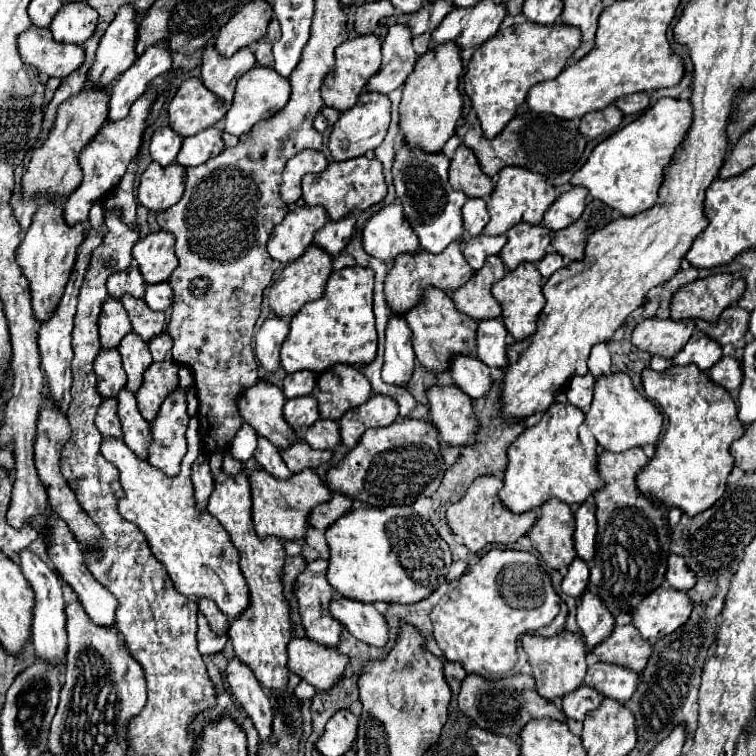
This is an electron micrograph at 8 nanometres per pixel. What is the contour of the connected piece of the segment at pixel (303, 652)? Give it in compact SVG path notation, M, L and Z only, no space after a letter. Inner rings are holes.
M294 638L288 644L288 668L316 690L334 688L350 666L350 658L336 648L326 648L308 638Z

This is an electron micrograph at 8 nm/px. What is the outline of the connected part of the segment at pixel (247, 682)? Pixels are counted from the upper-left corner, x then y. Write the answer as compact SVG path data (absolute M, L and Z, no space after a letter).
M234 658L228 662L226 680L230 684L234 698L242 704L242 708L246 710L246 714L254 722L260 740L268 740L272 734L274 706L272 706L272 700L260 688L252 670Z

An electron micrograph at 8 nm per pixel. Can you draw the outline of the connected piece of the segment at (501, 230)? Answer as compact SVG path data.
M508 166L502 168L498 174L498 182L496 188L488 200L488 212L490 212L490 222L484 228L484 234L488 236L500 236L506 234L512 226L516 226L518 222L528 222L528 224L540 224L544 212L554 204L556 200L556 192L548 194L550 186L548 180L540 174L534 174L526 168L518 168L518 166Z

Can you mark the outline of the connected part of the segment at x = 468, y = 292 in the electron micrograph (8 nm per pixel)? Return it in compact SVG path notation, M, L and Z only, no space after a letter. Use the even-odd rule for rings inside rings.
M488 256L488 264L484 264L484 268L476 272L464 284L464 288L460 288L460 292L452 292L452 300L456 308L474 320L488 320L488 318L498 320L502 316L502 308L494 300L490 288L504 274L506 274L506 268L500 256Z

